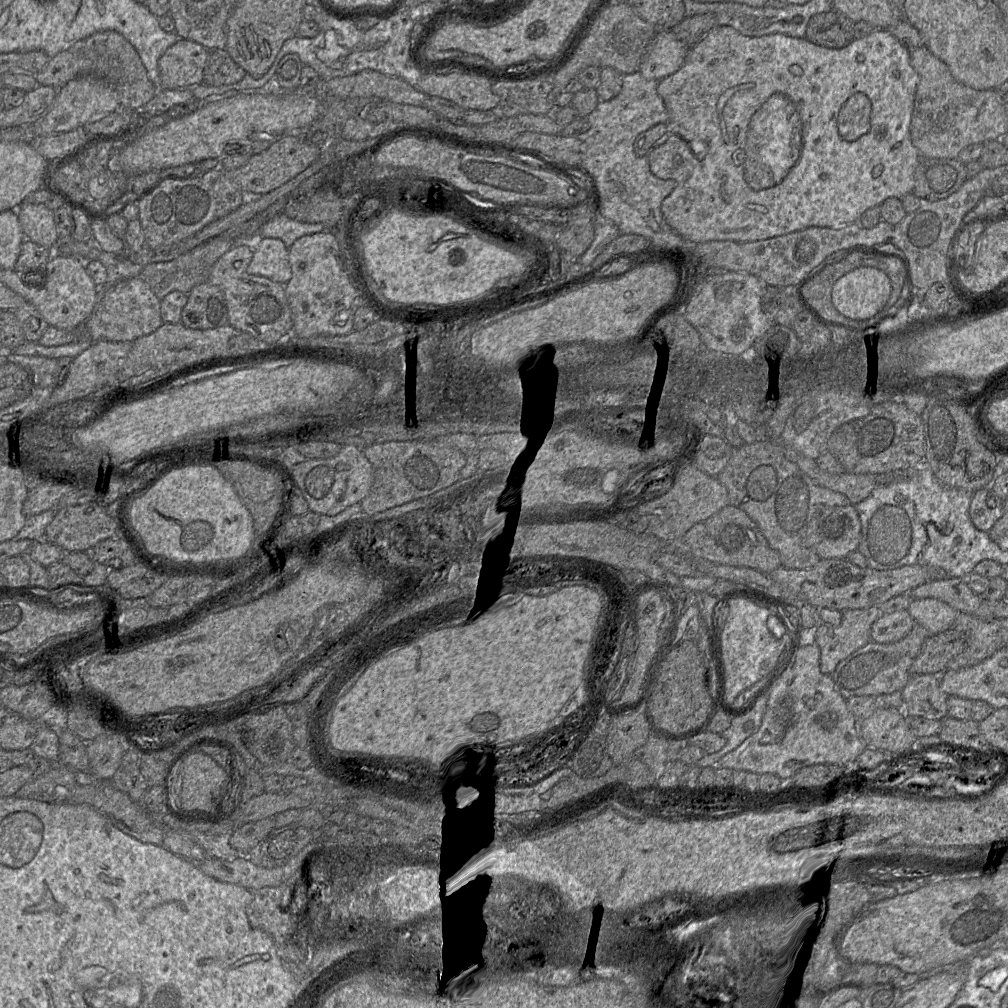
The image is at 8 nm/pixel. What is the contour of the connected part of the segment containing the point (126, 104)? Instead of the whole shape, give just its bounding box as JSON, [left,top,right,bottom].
[35,30,158,111]

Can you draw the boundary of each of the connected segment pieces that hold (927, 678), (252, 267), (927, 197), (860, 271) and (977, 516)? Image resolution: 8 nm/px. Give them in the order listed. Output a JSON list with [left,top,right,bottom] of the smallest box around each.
[[902,675,948,720],[247,235,291,284],[912,158,967,201],[832,267,891,323],[969,488,1003,532]]

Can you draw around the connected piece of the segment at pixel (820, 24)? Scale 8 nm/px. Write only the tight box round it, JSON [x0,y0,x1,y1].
[805,9,853,49]

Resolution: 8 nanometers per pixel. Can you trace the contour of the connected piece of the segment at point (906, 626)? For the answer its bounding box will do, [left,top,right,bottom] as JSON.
[871,610,916,643]

